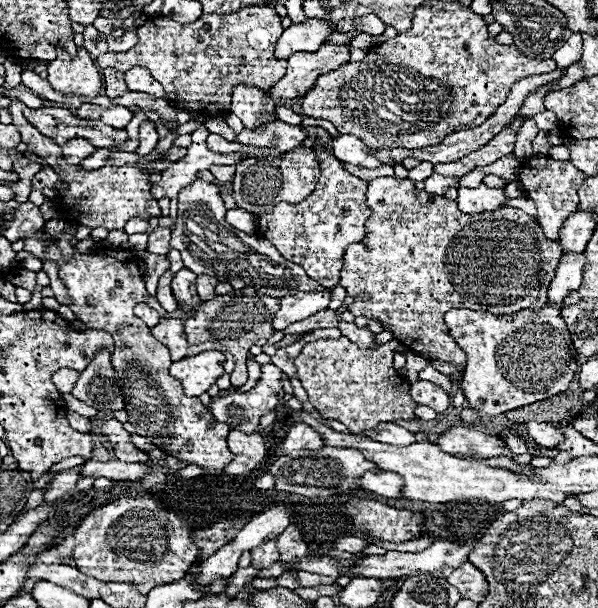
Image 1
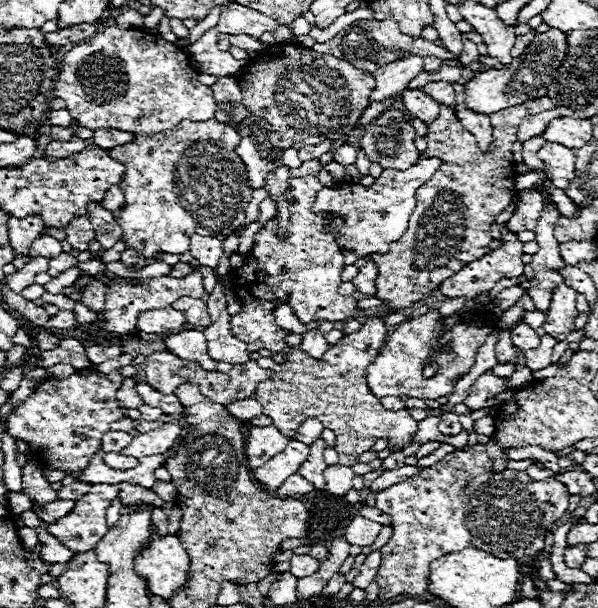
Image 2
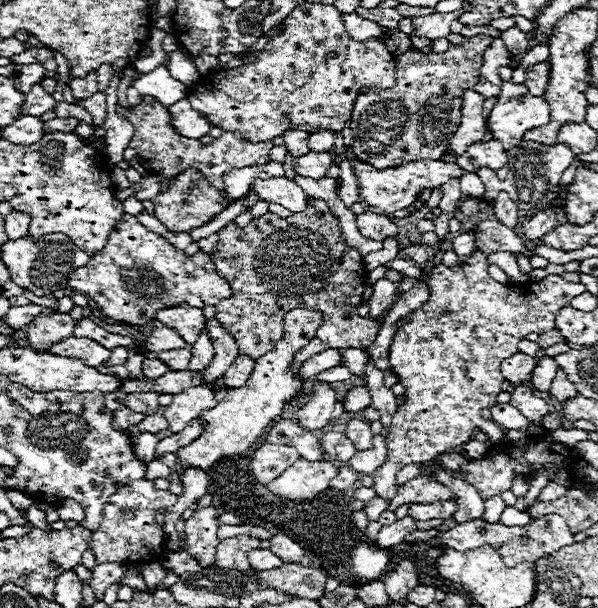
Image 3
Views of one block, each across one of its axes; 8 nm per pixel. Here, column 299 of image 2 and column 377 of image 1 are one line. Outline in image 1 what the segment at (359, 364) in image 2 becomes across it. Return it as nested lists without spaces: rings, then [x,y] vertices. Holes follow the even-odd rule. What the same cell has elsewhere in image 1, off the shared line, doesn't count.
[[[348,338],[308,342],[294,360],[298,378],[308,392],[312,406],[324,416],[340,420],[352,434],[374,430],[380,422],[414,420],[416,402],[410,396],[410,382],[392,368],[392,356],[402,344],[394,338],[378,346],[360,350]]]

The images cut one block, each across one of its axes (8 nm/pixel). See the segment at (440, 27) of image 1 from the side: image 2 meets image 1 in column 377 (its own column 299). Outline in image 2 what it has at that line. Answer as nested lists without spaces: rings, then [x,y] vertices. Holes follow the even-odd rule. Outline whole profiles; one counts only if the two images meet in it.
[[[280,42],[276,46],[266,48],[262,54],[250,60],[250,66],[240,76],[240,86],[242,86],[242,98],[248,110],[254,116],[260,116],[266,122],[270,122],[270,126],[282,134],[280,148],[286,150],[290,146],[294,148],[316,146],[322,140],[340,140],[342,136],[352,132],[362,112],[368,108],[368,98],[376,82],[372,74],[364,74],[356,70],[346,60]]]

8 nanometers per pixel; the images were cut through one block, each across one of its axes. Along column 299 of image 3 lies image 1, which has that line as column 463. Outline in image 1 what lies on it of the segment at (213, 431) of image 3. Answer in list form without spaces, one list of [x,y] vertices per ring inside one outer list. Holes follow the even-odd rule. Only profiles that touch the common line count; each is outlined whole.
[[[544,306],[538,312],[522,310],[514,316],[496,316],[490,312],[474,312],[466,308],[452,308],[446,312],[446,324],[456,340],[456,344],[466,352],[466,370],[460,386],[464,390],[466,402],[470,408],[478,410],[480,414],[498,416],[508,410],[522,408],[526,404],[534,404],[546,400],[554,394],[566,392],[570,380],[576,372],[576,350],[570,340],[570,332],[560,316],[560,310],[554,306]],[[516,392],[524,392],[524,402],[508,402],[508,396],[516,396]]]

